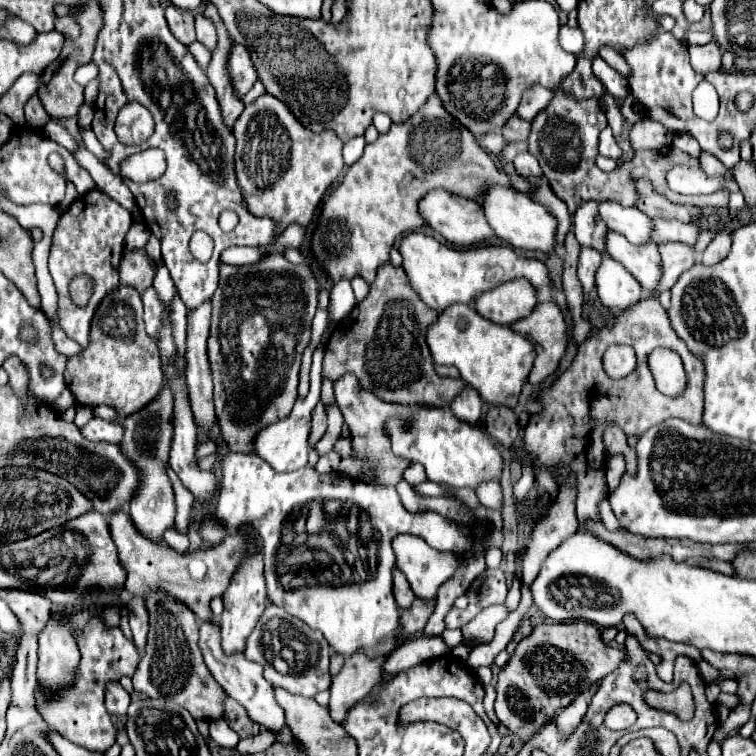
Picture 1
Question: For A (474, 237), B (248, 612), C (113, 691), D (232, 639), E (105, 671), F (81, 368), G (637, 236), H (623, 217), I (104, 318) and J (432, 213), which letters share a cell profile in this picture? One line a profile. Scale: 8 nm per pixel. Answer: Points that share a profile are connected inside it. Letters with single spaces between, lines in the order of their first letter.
A J
B D
C
E
F I
G H

